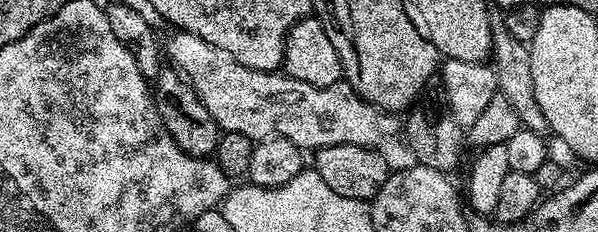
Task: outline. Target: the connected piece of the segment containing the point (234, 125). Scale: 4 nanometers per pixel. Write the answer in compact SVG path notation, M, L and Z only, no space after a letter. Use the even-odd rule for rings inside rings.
M173 31L172 36L164 42L164 54L175 69L187 79L199 96L203 107L210 112L221 131L240 132L253 142L266 138L285 138L301 151L315 152L323 146L334 144L354 144L355 146L379 147L383 138L388 138L396 130L397 119L393 115L378 109L374 104L353 92L347 84L335 86L315 86L302 80L294 80L283 72L267 72L246 68L220 50L206 44L201 37L184 31Z

